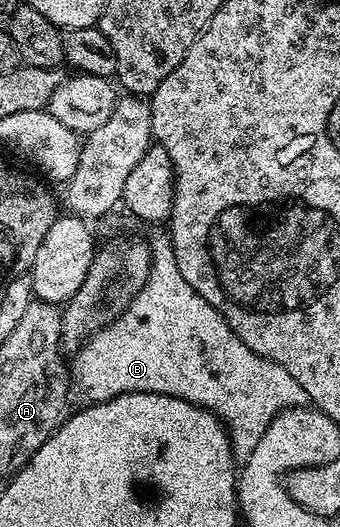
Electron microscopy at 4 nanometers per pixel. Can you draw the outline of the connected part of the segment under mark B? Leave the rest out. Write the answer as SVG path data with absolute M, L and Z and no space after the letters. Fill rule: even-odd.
M167 233L156 234L152 238L152 242L150 241L150 263L151 262L152 267L146 270L143 285L136 290L137 294L129 300L128 307L126 307L109 326L102 327L92 339L89 337L87 341L83 343L85 346L81 348L80 355L76 358L76 370L74 366L75 385L76 382L80 385L81 392L88 397L87 401L92 404L97 402L109 402L111 398L117 398L123 394L161 394L162 396L181 398L195 406L203 406L204 409L212 411L212 413L224 423L228 436L232 440L233 459L246 460L254 452L254 448L258 448L258 442L262 440L266 428L270 428L270 424L273 420L286 408L305 401L304 390L298 384L298 380L294 380L294 376L290 376L290 372L286 372L286 368L282 368L278 364L274 364L270 360L266 360L262 356L258 356L254 353L254 351L232 331L224 315L221 314L215 306L206 304L206 300L202 300L202 296L198 296L198 292L194 292L194 288L190 288L190 284L186 284L186 280L182 276L182 272L176 263L172 239Z

